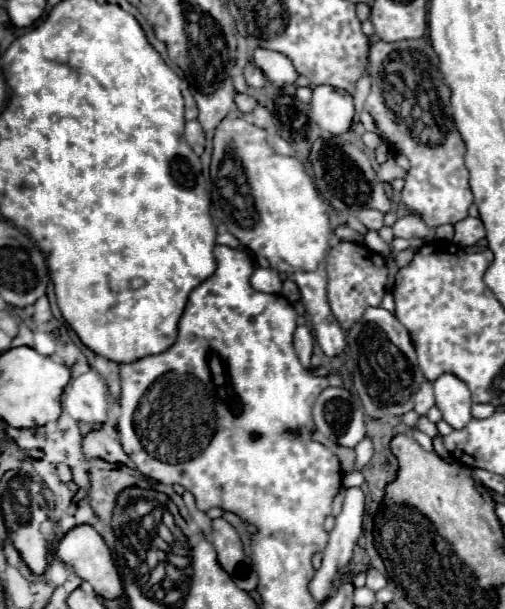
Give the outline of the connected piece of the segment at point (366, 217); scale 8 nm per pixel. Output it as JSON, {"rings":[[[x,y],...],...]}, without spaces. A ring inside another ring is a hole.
{"rings":[[[365,210],[365,212],[359,212],[357,218],[367,226],[367,230],[381,230],[383,228],[383,216],[381,216],[381,212]]]}

